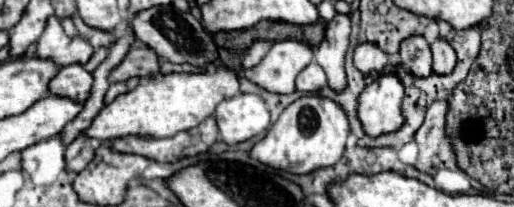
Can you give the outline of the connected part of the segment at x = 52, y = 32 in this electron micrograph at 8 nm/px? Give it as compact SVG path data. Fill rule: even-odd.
M50 16L46 30L36 42L36 54L52 56L56 64L68 66L68 64L86 64L92 58L94 48L84 36L70 38L60 26L60 20L56 16Z

